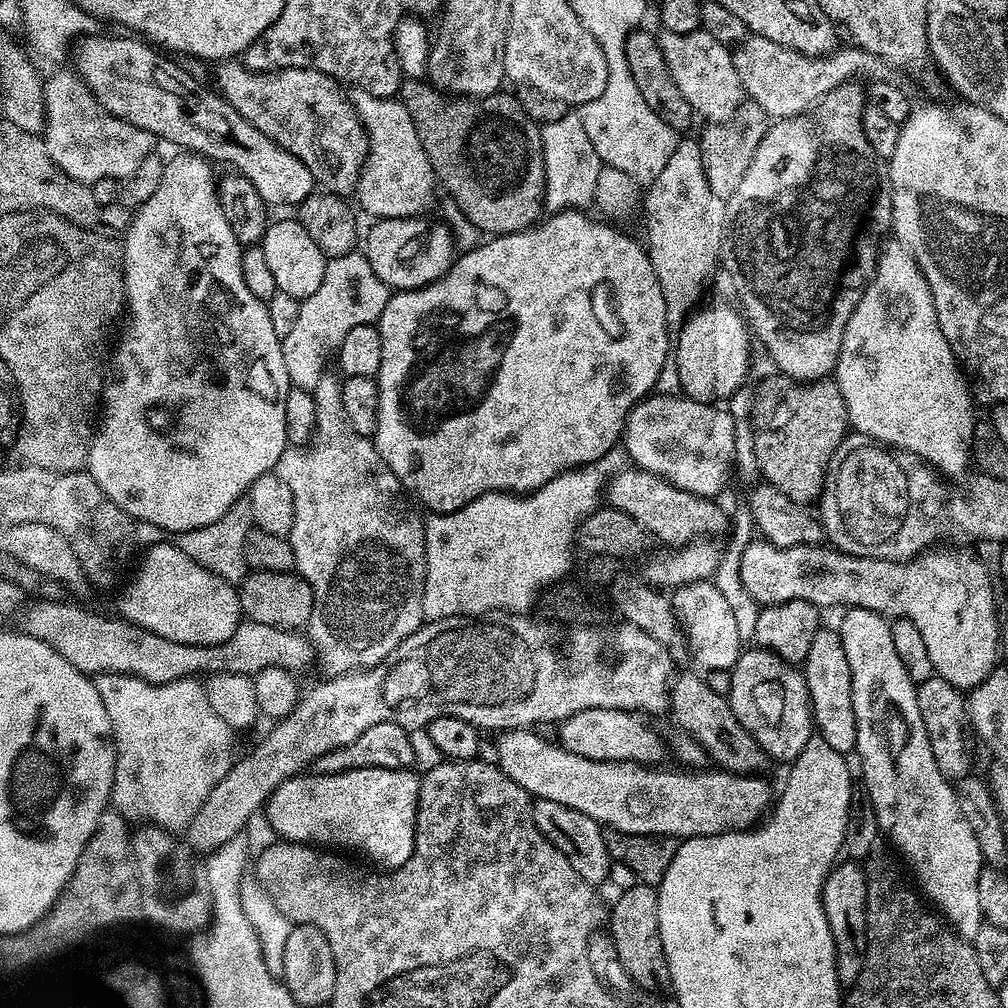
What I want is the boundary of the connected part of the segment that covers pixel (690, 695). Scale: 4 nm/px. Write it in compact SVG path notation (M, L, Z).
M684 672L681 676L679 673L673 679L670 685L670 716L673 716L684 727L681 729L687 735L693 736L702 745L704 751L708 753L711 763L717 769L737 774L760 774L763 773L763 768L770 764L770 757L764 753L762 746L758 746L758 742L745 730L742 722L738 722L738 718L734 718L732 707L727 699L710 690L703 675L695 676L692 672Z

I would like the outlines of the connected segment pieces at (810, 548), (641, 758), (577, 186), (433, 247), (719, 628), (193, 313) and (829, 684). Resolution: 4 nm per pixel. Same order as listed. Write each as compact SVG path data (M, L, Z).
M763 538L753 539L744 547L744 552L740 555L739 575L742 580L742 586L746 590L746 594L751 600L756 601L761 606L769 604L781 604L782 602L790 602L791 600L801 600L802 602L810 602L815 604L817 609L832 608L835 604L844 604L848 608L865 608L866 610L877 612L885 618L899 618L901 620L909 620L914 622L914 626L918 629L918 634L922 634L922 643L926 645L926 654L930 654L930 662L932 663L933 673L942 678L946 678L946 682L950 682L950 686L961 690L971 690L979 686L990 673L998 667L996 660L996 647L1000 644L1000 620L996 617L996 592L992 589L992 576L988 573L988 568L975 556L972 552L967 552L964 548L940 548L941 546L933 546L918 556L913 556L907 562L897 562L894 560L875 560L874 558L862 558L861 556L844 556L831 546L821 546L820 544L807 544L806 546L790 546L789 548L779 548L768 543Z
M587 708L567 716L558 728L558 742L568 752L591 760L625 760L631 764L656 766L666 756L666 744L652 728L643 724L639 715L618 710Z
M569 112L556 122L541 127L545 180L545 205L551 211L586 210L593 203L600 170L603 167L579 113Z
M403 216L389 220L377 219L368 232L366 255L374 274L392 290L421 288L440 280L454 263L451 247L444 248L444 240L428 229L427 219Z
M699 580L673 589L670 596L676 621L681 626L693 658L705 671L731 671L742 653L742 641L738 634L738 624L730 602L718 590L715 581Z
M180 155L182 156L176 156L172 161L169 159L165 163L164 169L162 170L162 183L158 185L158 190L154 190L153 196L143 206L135 209L132 223L128 225L128 231L122 240L124 245L124 295L126 297L126 320L128 316L128 329L125 330L124 337L120 340L120 345L117 348L115 345L114 351L111 353L110 359L106 364L104 390L102 393L102 415L99 417L98 427L95 429L92 437L92 445L90 446L90 454L88 455L88 463L86 465L88 475L94 478L94 482L98 482L98 486L102 486L104 493L127 516L131 516L133 521L144 520L153 523L158 527L164 528L169 534L198 530L222 518L230 510L230 506L234 506L236 502L241 500L259 476L267 476L275 469L278 458L282 458L284 449L289 447L290 444L286 430L286 398L290 385L288 375L286 374L286 358L282 358L282 346L280 345L282 338L274 330L274 322L270 322L267 303L258 298L254 298L254 294L250 294L250 290L246 286L246 278L242 278L242 258L240 257L242 246L238 242L238 238L234 238L234 230L230 230L230 222L226 222L226 214L222 214L220 200L216 197L218 176L217 173L212 173L211 167L213 165L201 155Z
M821 626L816 629L814 642L810 642L810 654L802 665L805 684L809 688L812 718L819 739L845 754L856 751L858 726L854 718L854 700L851 698L851 672L842 638L835 627Z

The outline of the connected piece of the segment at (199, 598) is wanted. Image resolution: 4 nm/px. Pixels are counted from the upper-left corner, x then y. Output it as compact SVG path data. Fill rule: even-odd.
M171 541L151 544L145 552L132 580L118 600L117 613L129 623L184 645L220 645L226 642L244 616L237 587L194 562Z

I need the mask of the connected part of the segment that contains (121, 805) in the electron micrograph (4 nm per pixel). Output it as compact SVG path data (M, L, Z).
M101 672L94 683L98 698L102 698L102 706L106 706L106 714L110 714L112 737L116 739L111 807L132 822L147 822L167 830L187 829L202 802L206 802L210 790L214 790L214 786L218 786L232 768L234 729L214 714L214 706L210 706L210 698L206 698L203 683L196 678L151 684L137 676Z

